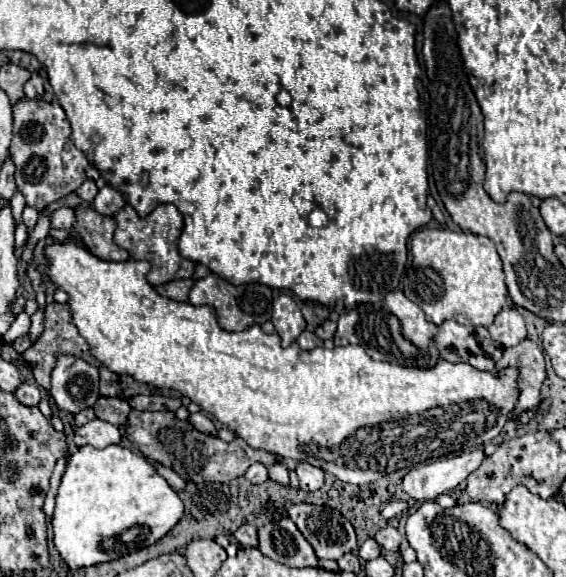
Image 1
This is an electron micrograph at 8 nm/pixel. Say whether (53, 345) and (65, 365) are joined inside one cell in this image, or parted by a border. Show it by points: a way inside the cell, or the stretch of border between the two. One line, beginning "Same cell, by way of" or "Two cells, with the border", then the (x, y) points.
Two cells, with the border (46, 392), (50, 389), (51, 371), (55, 366), (57, 355), (73, 354), (92, 363), (94, 366), (98, 366)

